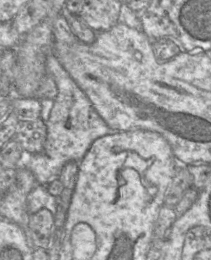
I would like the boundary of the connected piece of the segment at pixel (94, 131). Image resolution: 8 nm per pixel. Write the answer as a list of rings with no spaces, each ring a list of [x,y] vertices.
[[[53,53],[46,58],[46,69],[56,82],[58,94],[46,122],[44,149],[41,153],[26,155],[21,163],[34,174],[37,182],[27,197],[27,210],[31,215],[51,204],[52,199],[46,186],[59,177],[64,165],[70,161],[80,162],[96,139],[114,132]]]

